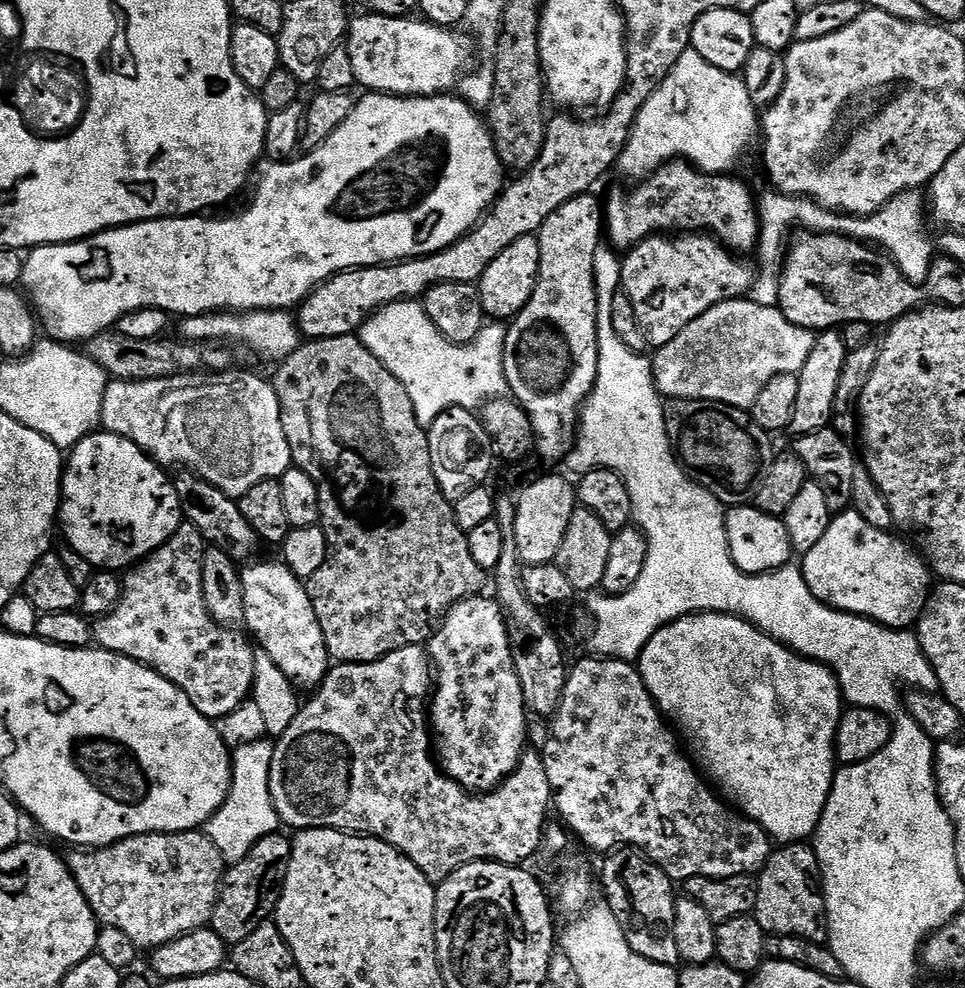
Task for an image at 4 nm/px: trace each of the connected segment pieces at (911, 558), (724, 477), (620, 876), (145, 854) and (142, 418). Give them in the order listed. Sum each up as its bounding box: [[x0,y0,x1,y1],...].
[[802,510,934,630],[664,400,774,506],[602,846,681,968],[66,831,226,950],[100,371,294,498]]

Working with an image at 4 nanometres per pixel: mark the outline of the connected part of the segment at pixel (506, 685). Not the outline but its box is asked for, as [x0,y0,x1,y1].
[426,594,530,792]

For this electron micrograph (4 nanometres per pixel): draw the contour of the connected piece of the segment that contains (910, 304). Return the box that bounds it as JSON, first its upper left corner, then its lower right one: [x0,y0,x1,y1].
[778,230,925,330]

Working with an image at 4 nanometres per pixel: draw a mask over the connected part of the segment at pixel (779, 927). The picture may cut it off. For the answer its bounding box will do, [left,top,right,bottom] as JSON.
[754,842,828,945]

